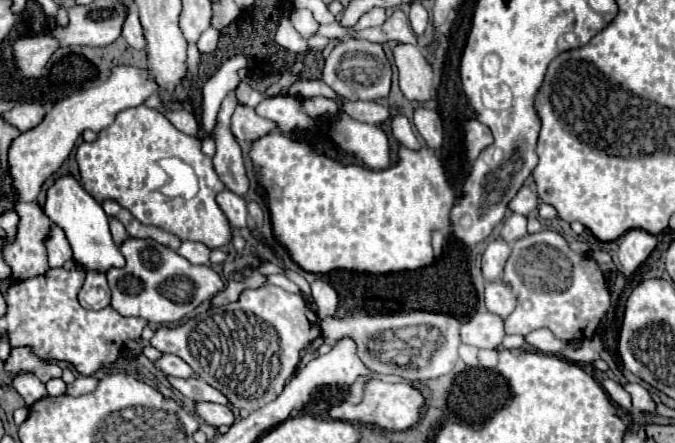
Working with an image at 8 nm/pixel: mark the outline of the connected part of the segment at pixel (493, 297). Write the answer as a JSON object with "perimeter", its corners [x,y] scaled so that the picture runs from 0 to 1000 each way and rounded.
{"perimeter":[[[744,632],[720,637],[720,695],[732,709],[741,709],[750,718],[764,691],[764,668],[753,641]]]}

